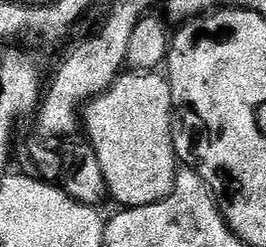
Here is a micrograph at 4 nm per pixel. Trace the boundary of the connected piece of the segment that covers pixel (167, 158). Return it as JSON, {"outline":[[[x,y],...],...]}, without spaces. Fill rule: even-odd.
{"outline":[[[125,71],[117,76],[112,87],[103,96],[97,96],[86,108],[88,136],[92,139],[91,151],[96,153],[102,166],[102,174],[108,183],[111,199],[116,199],[124,208],[137,208],[158,202],[174,190],[178,167],[176,168],[176,136],[172,133],[174,101],[172,86],[156,72]]]}

